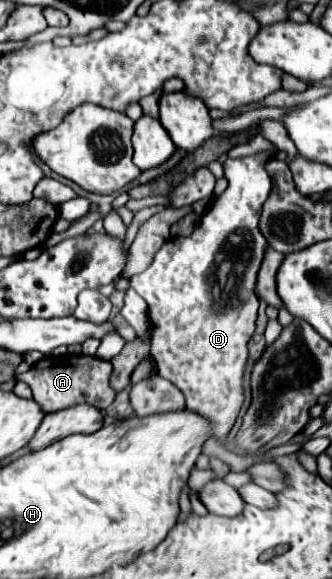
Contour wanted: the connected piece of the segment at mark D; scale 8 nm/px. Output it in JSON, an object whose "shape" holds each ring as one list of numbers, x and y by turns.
{"shape":[[256,153,256,155,250,155,250,157,242,157,242,159,226,159,224,161,224,173,226,173,226,179,228,179,228,187,226,191,216,197,216,205,202,217,202,223,192,231,192,235,188,237,174,237,174,239,168,239,160,251,156,253,154,257,154,263,140,275,134,275,130,277,130,287,136,289,136,293,140,293,140,297,148,303,148,319,152,323,152,335,150,335,150,355,156,363,156,371,160,377,168,379,170,383,174,383,184,399,186,399,186,409,188,411,196,411,200,415,204,415,206,419,210,419,214,425,216,425,216,439,224,439,230,431,230,427,234,425,234,419,238,417,238,411,242,407,242,401,244,401,244,395,242,395,242,375,244,375,244,367,246,367,246,359,248,359,248,341,256,329,256,313,258,313,258,297,254,293,254,281,256,281,256,273,260,269,260,263,264,259,264,247,266,247,266,239,262,237,260,229,258,229,258,219,260,219,260,209,262,209,262,203,266,201,268,193,270,193,270,187,272,187,272,181,268,177,268,173,264,171,264,163,272,157,272,153]]}

